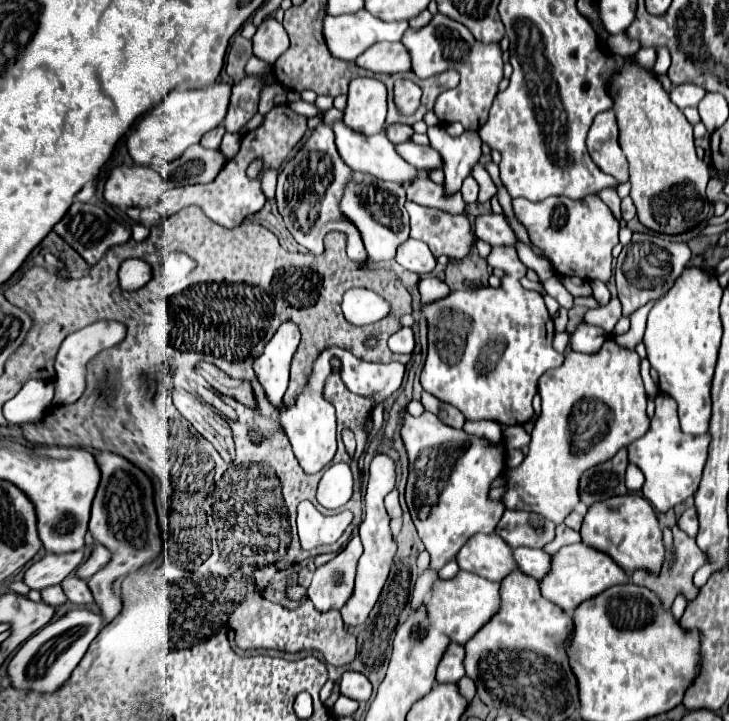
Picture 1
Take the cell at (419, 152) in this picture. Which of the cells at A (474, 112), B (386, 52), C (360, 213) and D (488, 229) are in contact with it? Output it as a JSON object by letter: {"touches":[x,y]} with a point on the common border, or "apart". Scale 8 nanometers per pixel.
{"A":"apart","B":"apart","C":"apart","D":"apart"}

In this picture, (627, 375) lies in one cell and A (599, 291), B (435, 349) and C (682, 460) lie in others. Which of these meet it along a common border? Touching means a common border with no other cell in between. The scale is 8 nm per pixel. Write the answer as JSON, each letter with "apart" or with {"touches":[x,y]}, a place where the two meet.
{"A":"apart","B":{"touches":[545,372]},"C":{"touches":[642,435]}}

